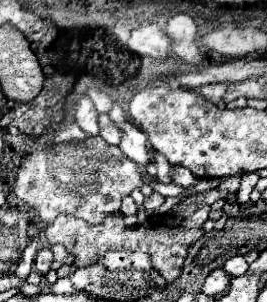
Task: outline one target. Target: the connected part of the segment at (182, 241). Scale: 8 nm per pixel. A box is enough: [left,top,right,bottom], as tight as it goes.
[45,205,209,283]

